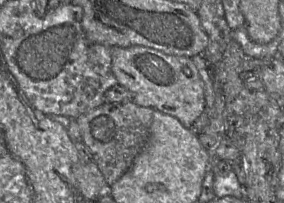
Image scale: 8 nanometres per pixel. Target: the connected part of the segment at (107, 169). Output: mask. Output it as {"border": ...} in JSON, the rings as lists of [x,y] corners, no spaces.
{"border":[[[133,101],[105,102],[77,118],[82,140],[90,151],[106,183],[112,186],[132,166],[144,148],[153,120],[154,109],[142,107]]]}

